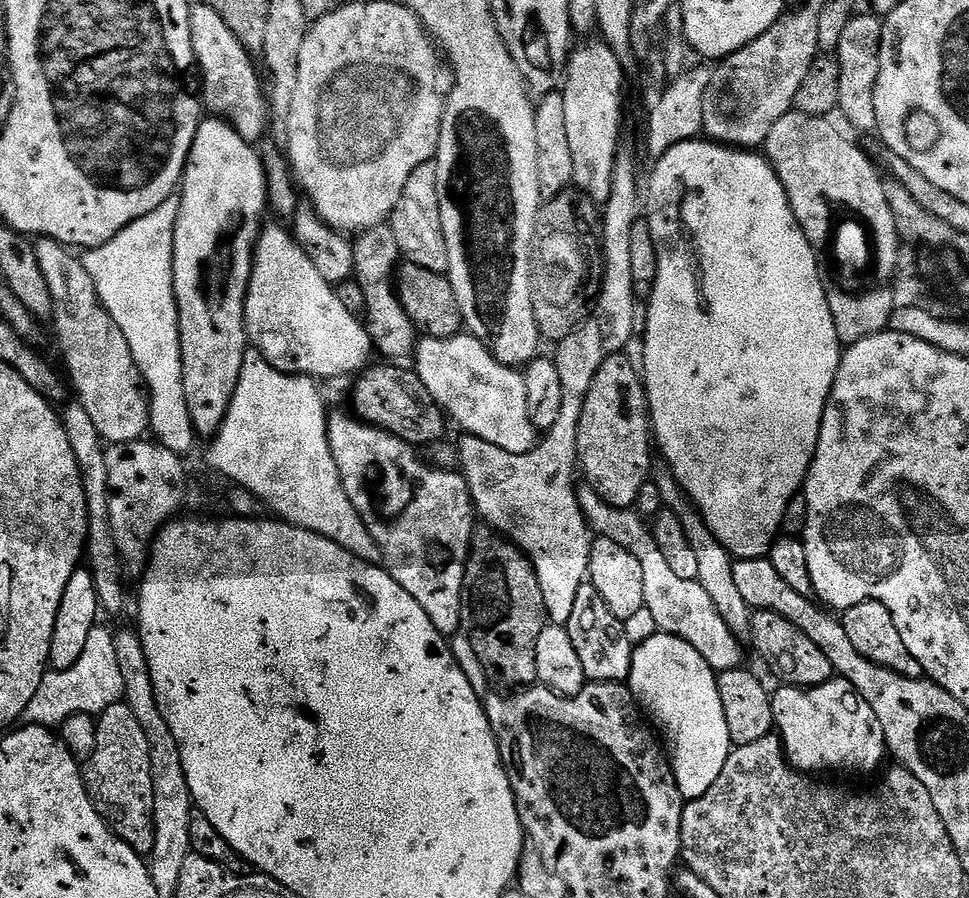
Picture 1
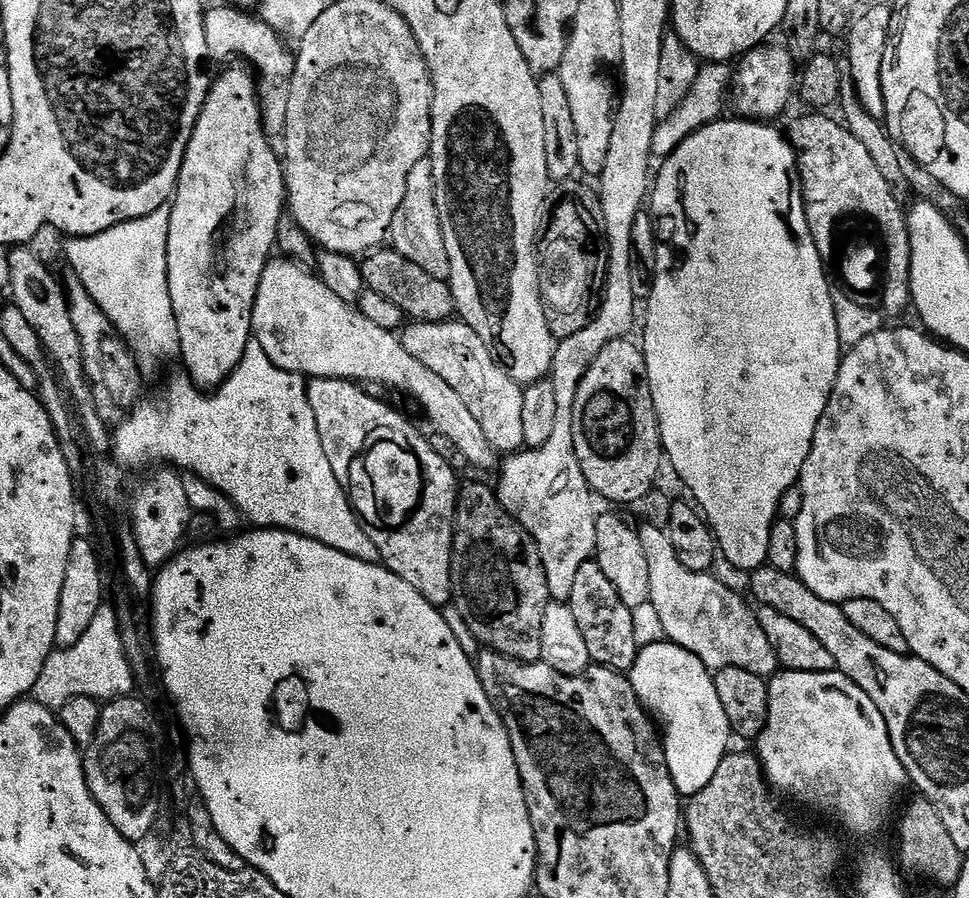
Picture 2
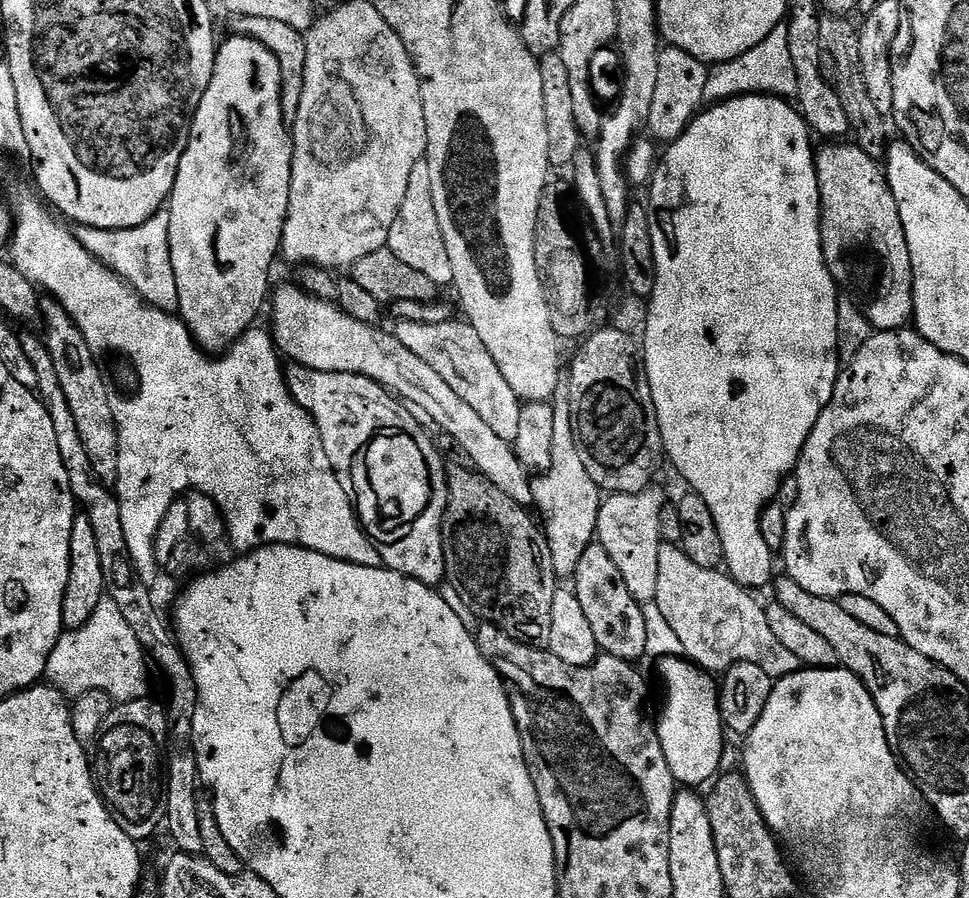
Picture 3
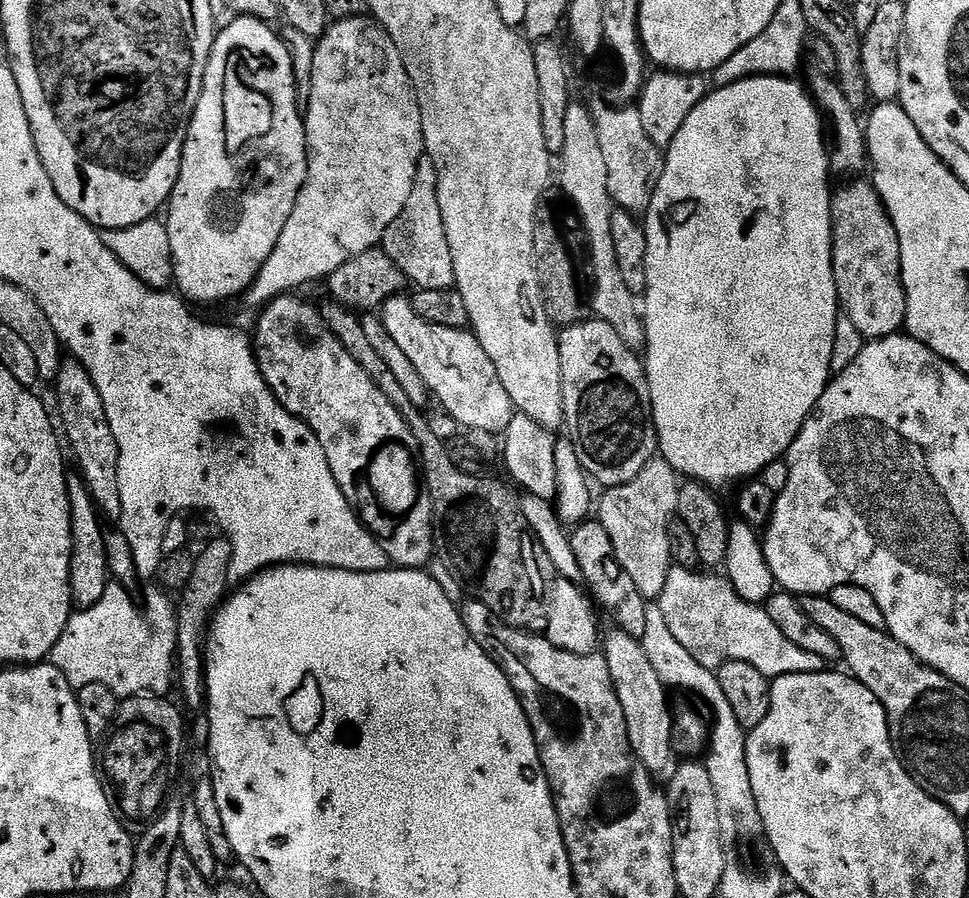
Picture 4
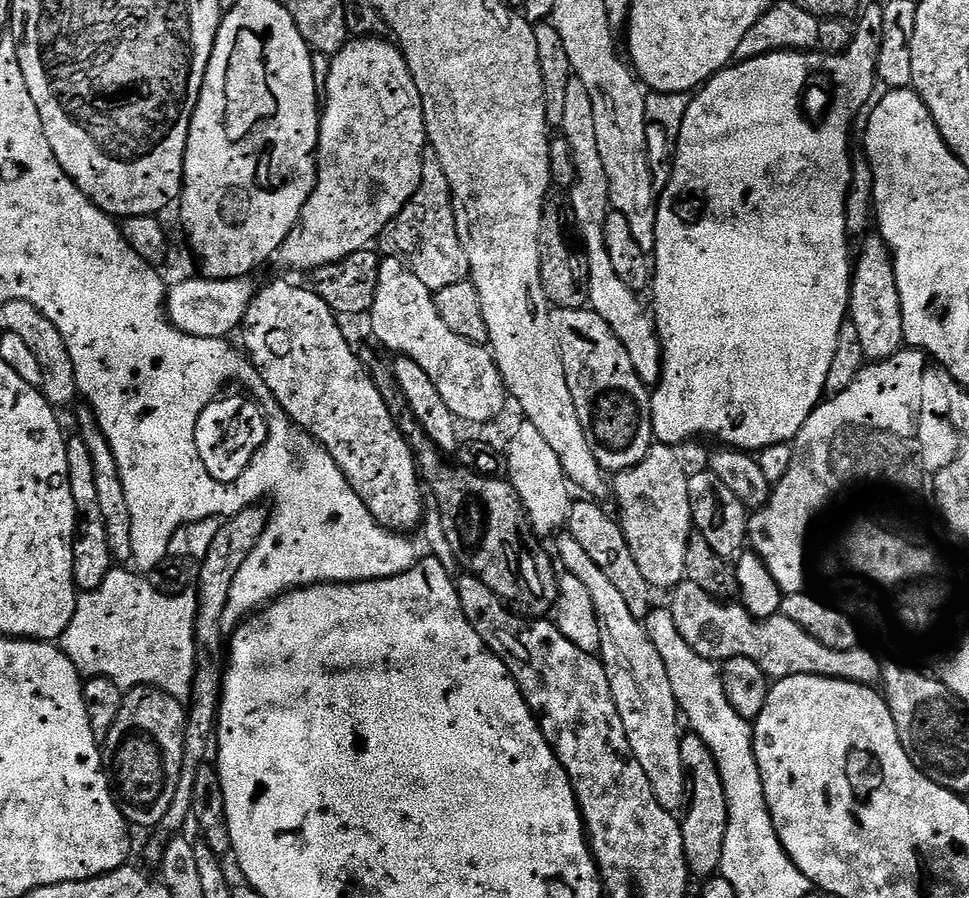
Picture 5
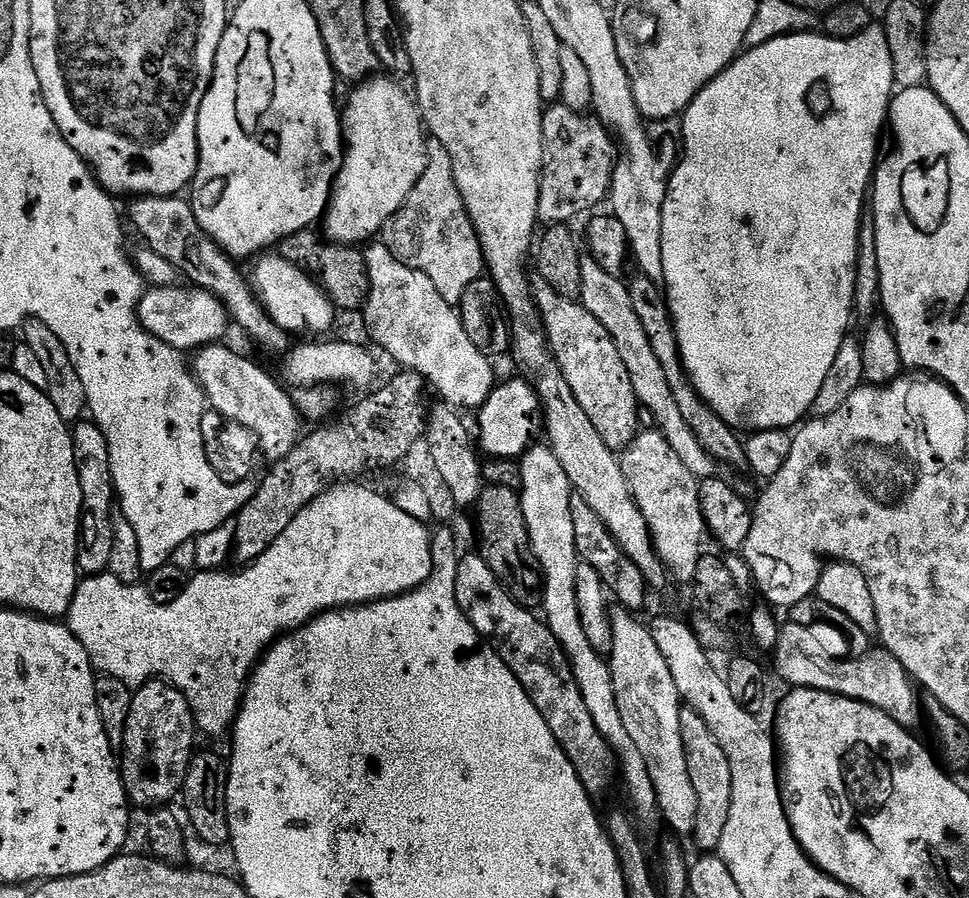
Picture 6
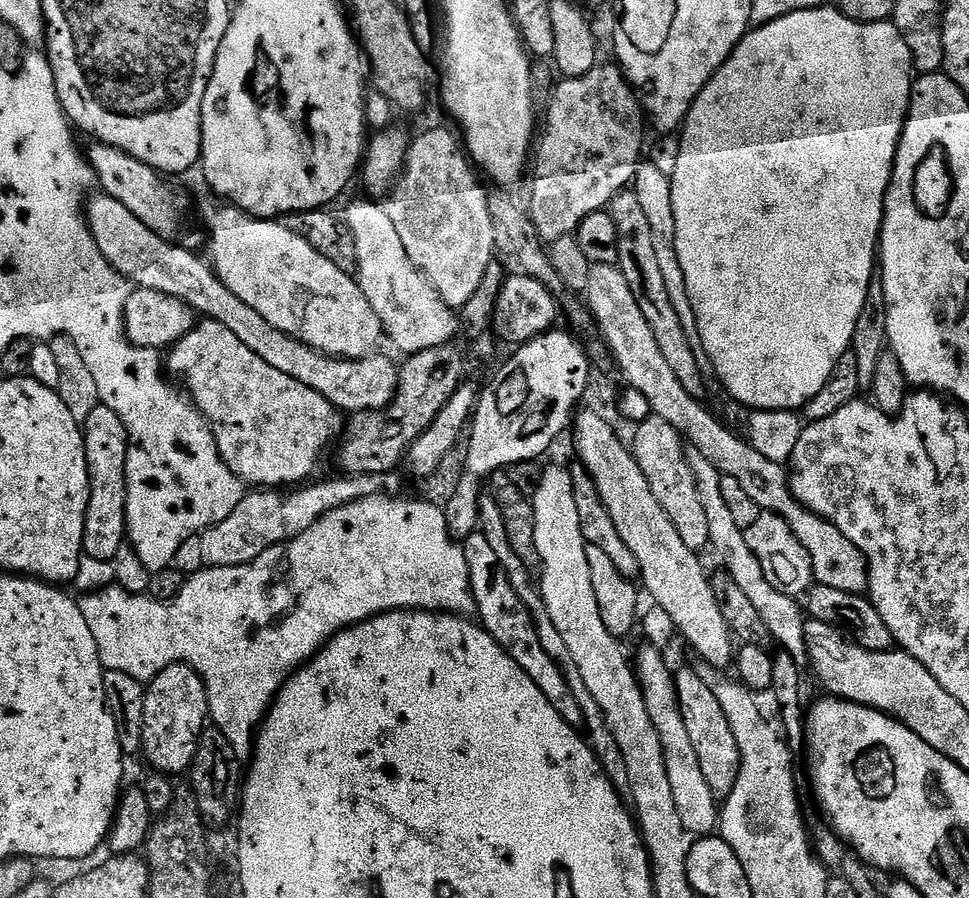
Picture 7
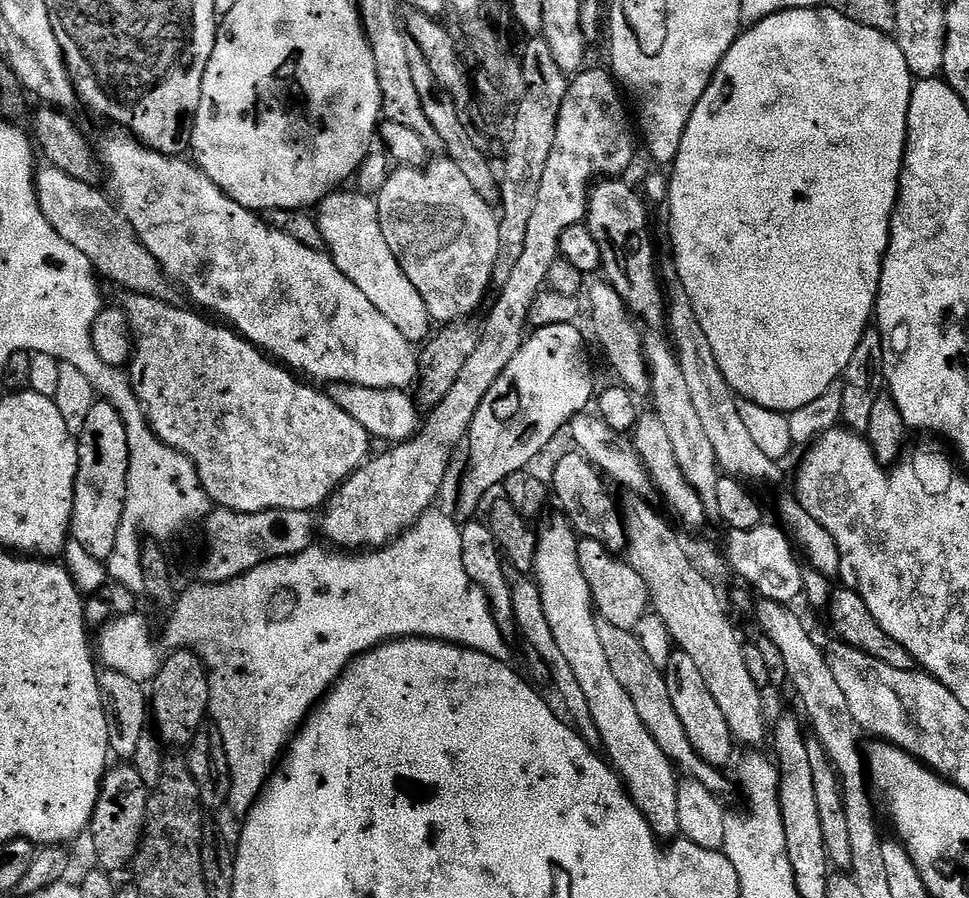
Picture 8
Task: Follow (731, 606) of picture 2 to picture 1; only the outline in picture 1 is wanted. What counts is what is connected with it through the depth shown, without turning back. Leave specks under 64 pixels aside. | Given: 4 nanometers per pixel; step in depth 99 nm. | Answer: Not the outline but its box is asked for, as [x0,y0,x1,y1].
[576,486,745,674]

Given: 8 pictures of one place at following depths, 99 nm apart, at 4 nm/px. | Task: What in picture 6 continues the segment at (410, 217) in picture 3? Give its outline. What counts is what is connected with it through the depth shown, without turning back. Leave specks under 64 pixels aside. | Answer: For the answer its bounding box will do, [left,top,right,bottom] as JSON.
[382,140,485,305]

